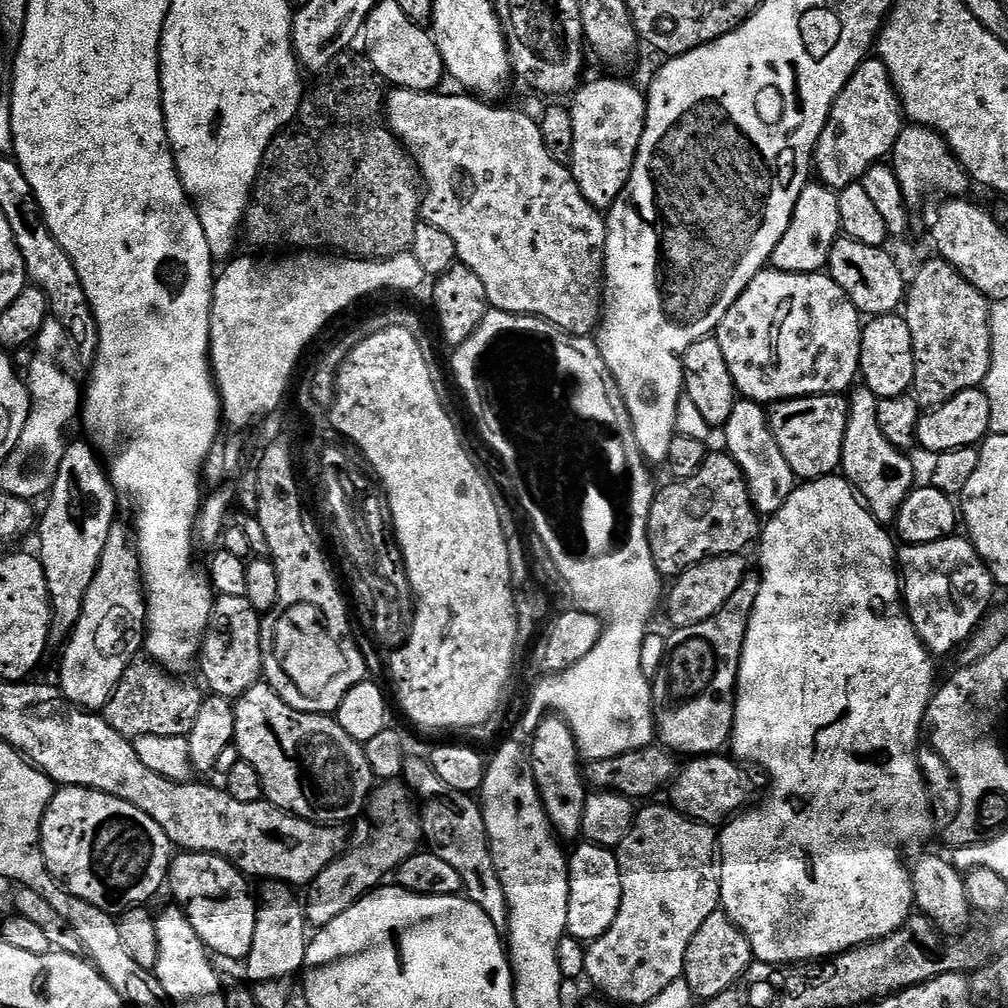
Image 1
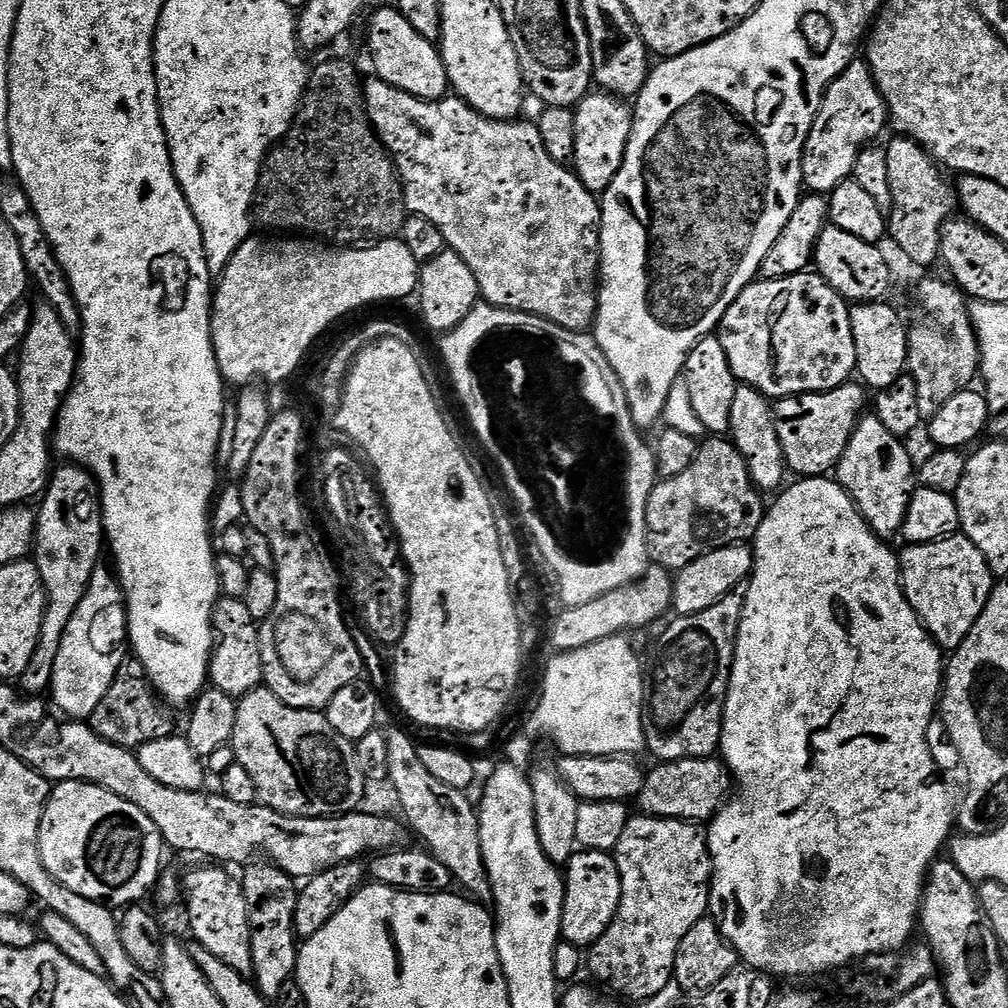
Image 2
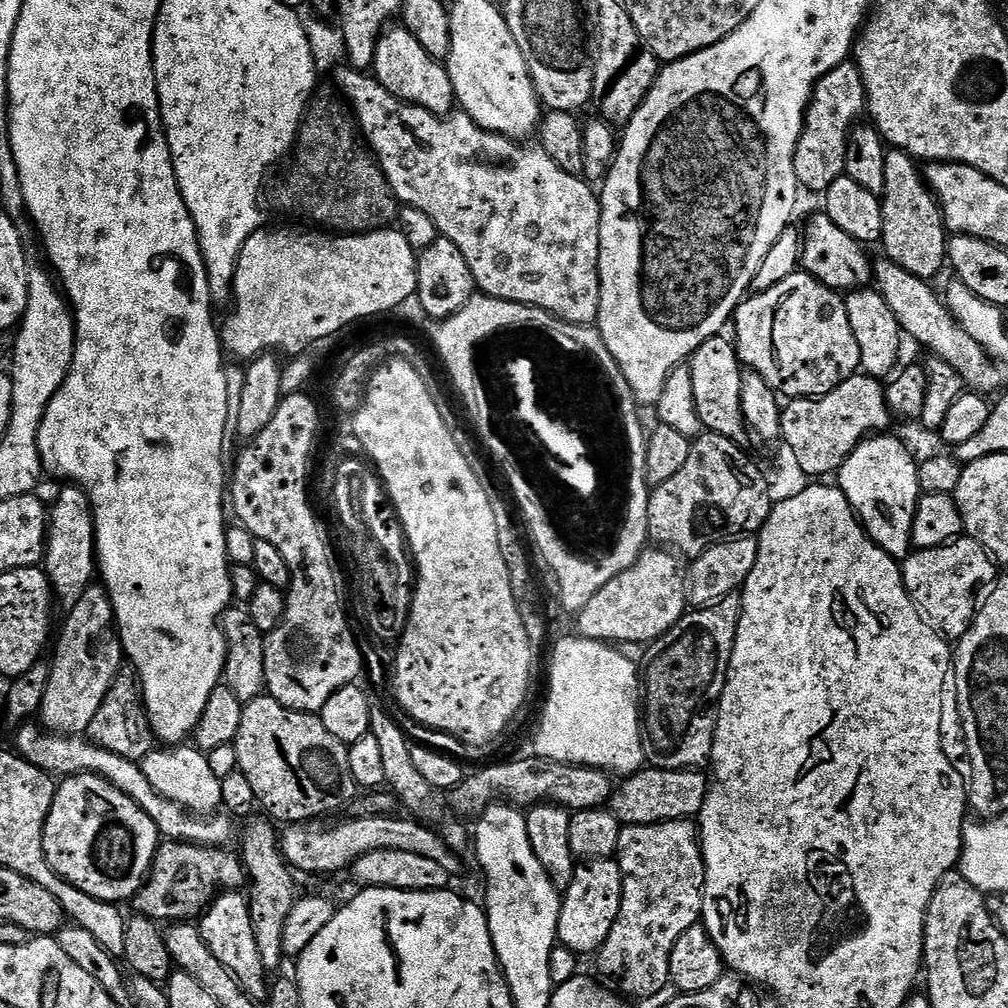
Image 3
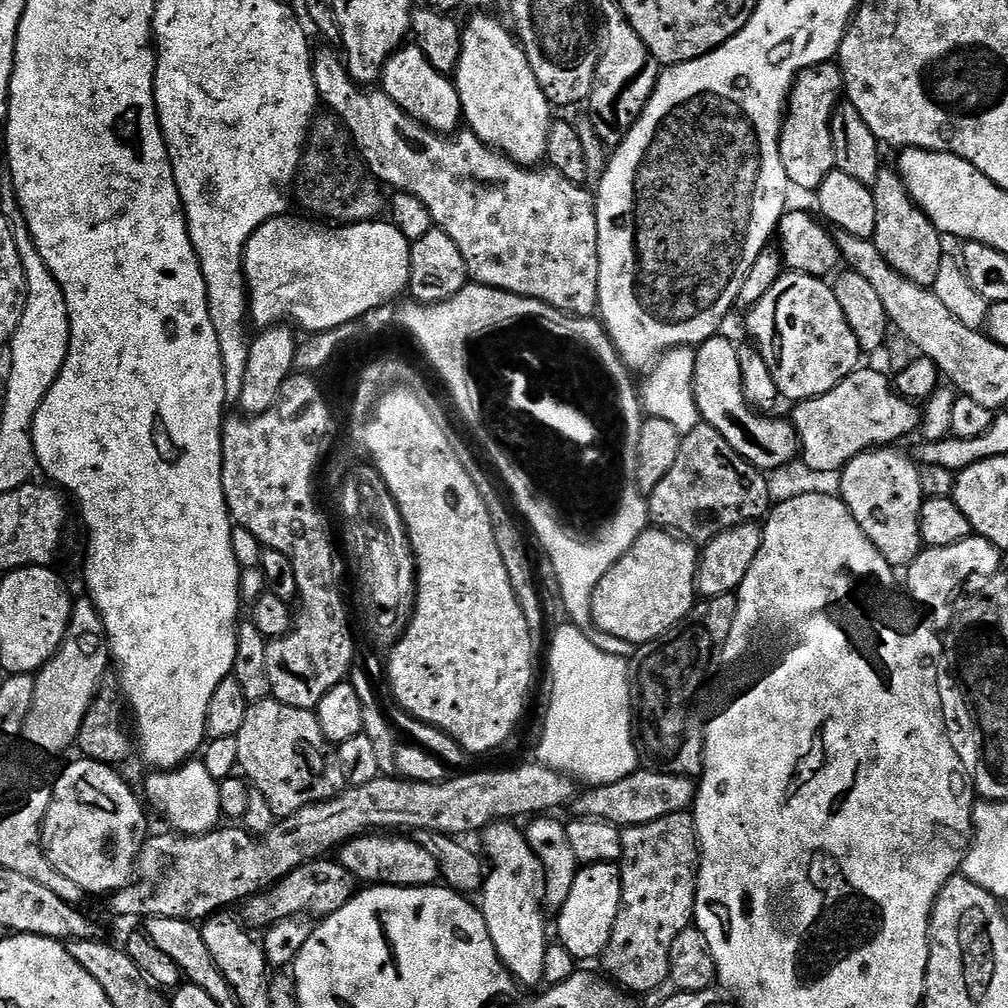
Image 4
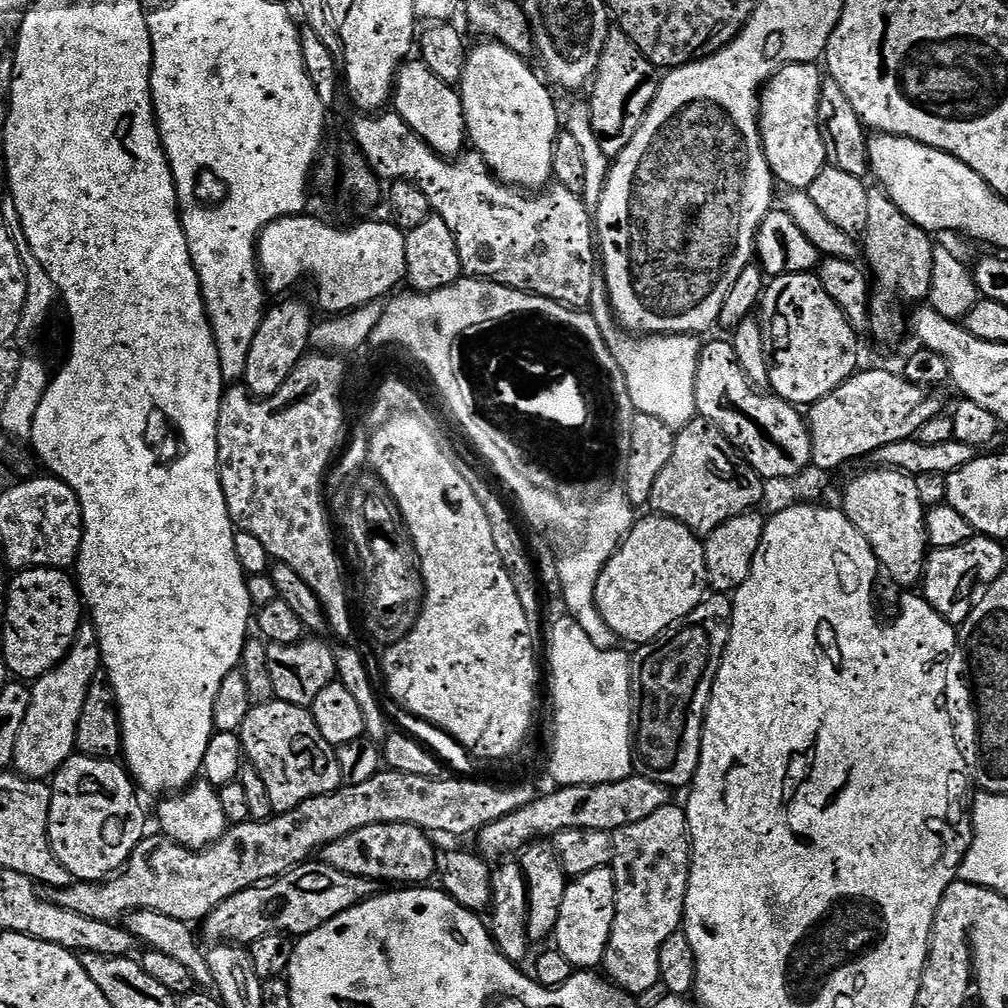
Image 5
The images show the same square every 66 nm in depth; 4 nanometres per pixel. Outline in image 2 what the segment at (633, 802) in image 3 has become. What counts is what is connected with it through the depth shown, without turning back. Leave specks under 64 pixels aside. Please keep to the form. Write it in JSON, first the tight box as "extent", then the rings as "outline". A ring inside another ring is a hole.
{"extent":[638,758,730,822],"outline":[[[682,758],[670,760],[648,768],[644,784],[638,795],[639,811],[645,816],[686,820],[689,822],[708,822],[719,812],[730,795],[728,769],[719,759]]]}

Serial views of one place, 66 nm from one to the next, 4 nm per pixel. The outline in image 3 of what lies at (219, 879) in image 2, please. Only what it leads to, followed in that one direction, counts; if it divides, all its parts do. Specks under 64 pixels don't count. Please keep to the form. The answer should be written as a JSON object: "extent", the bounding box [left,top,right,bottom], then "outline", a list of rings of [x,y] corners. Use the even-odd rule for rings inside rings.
{"extent":[198,890,269,1002],"outline":[[[225,890],[204,909],[198,920],[198,927],[202,934],[202,942],[210,946],[211,952],[234,974],[234,978],[250,994],[250,998],[264,1002],[268,998],[269,977],[262,966],[262,956],[258,954],[258,941],[254,938],[252,915],[248,909],[247,899],[239,891]]]}

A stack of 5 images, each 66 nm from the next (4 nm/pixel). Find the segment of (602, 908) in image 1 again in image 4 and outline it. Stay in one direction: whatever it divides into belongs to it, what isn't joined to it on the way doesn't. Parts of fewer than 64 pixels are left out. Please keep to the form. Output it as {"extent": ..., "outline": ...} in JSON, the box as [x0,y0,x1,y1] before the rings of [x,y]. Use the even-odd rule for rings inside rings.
{"extent":[556,863,620,962],"outline":[[[615,863],[611,864],[585,864],[577,871],[570,892],[559,905],[560,917],[556,920],[558,943],[570,950],[577,962],[603,957],[606,946],[610,942],[610,934],[614,930],[614,922],[618,918],[620,909],[620,870]]]}

